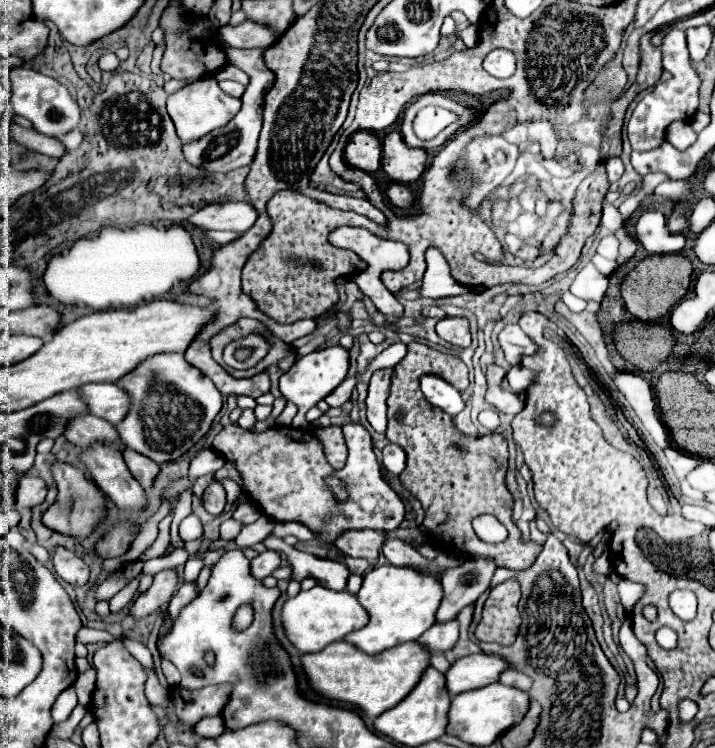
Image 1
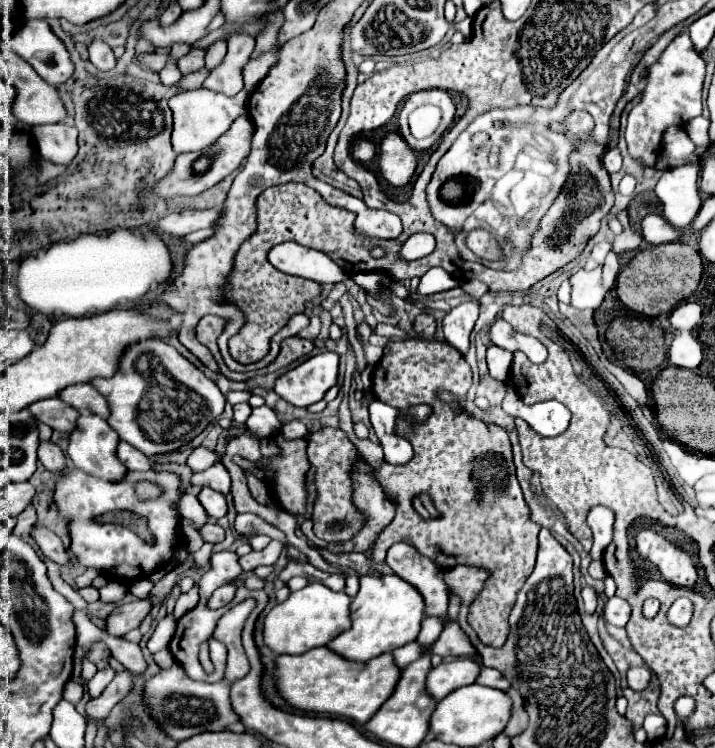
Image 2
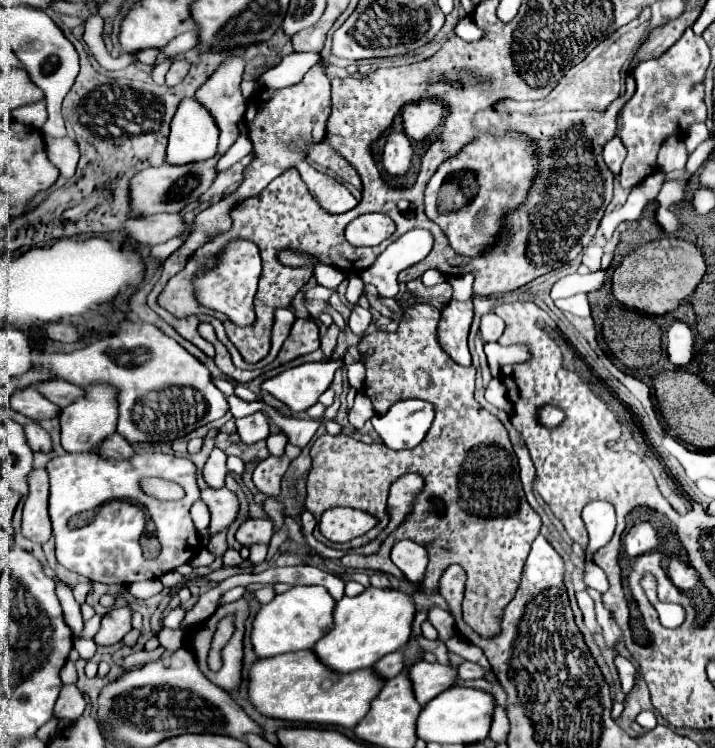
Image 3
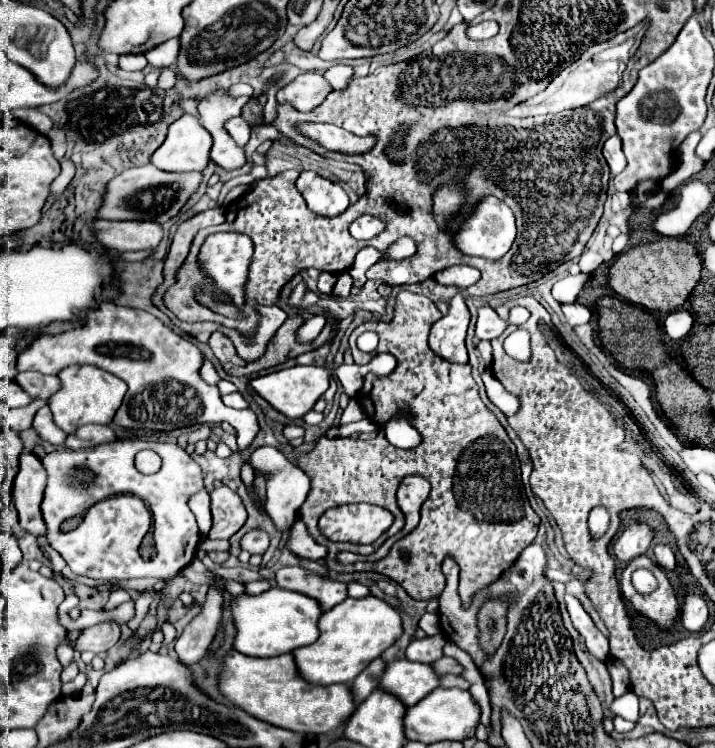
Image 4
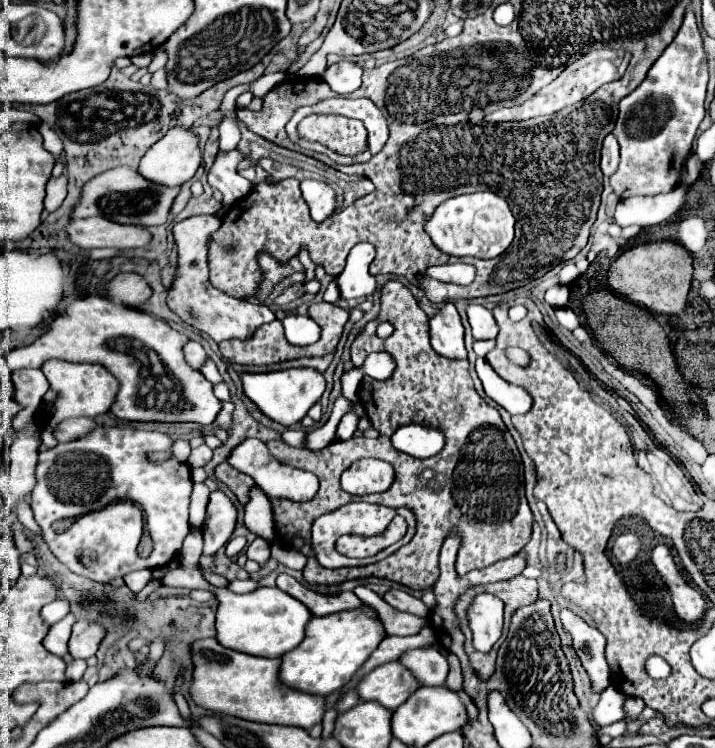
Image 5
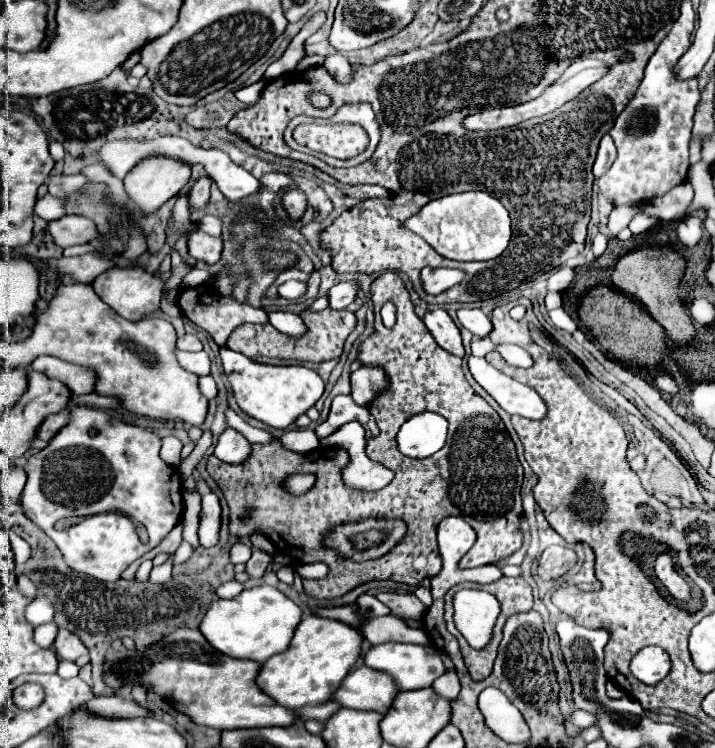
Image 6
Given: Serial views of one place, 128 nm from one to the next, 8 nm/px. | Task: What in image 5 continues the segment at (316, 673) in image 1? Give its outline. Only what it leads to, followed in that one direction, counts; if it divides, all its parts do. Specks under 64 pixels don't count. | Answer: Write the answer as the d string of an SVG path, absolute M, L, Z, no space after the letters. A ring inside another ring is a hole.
M214 638L194 640L190 648L192 648L192 664L194 664L190 698L200 708L220 716L228 714L250 722L284 724L284 726L298 726L306 730L322 722L322 714L324 714L322 696L302 694L284 686L280 688L280 682L276 678L276 672L280 668L278 658L258 658L236 650L228 650L220 646Z

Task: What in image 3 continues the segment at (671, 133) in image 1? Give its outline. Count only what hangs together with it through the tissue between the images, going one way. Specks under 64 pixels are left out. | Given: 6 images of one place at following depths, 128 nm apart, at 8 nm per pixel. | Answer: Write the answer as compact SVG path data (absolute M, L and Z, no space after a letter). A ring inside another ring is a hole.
M672 136L668 142L662 144L658 152L658 166L670 179L688 177L685 169L686 160L688 160L688 152L680 136Z

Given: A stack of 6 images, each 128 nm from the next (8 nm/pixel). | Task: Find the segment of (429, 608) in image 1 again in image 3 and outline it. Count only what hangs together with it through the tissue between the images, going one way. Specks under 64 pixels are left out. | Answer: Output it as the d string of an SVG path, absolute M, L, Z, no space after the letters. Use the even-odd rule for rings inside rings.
M366 588L360 596L348 598L344 596L334 608L334 626L332 630L322 636L312 652L316 658L332 668L334 672L352 672L362 668L372 668L376 660L382 656L400 650L410 634L412 634L412 620L414 620L414 604L412 600L402 594L400 590L380 590L380 588Z

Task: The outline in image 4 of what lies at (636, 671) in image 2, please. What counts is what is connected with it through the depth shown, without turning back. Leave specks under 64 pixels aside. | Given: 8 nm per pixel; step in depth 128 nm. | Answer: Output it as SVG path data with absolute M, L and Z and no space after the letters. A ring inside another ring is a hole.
M608 661L608 671L612 680L612 692L615 697L622 696L629 691L629 672L627 668L616 662Z

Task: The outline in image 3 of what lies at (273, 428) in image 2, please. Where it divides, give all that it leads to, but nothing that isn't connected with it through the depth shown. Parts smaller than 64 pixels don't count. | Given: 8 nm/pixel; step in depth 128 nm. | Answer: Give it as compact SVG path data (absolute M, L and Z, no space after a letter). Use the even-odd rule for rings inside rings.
M256 412L248 418L238 418L236 430L244 444L254 444L258 440L266 440L268 438L268 418L262 412Z

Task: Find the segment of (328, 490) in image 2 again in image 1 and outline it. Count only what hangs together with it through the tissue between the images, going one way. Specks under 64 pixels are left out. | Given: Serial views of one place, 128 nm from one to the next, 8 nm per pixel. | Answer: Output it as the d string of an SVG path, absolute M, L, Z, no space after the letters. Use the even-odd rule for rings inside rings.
M328 426L328 428L316 428L316 436L324 448L326 460L332 468L344 468L347 457L348 449L342 434L340 426Z

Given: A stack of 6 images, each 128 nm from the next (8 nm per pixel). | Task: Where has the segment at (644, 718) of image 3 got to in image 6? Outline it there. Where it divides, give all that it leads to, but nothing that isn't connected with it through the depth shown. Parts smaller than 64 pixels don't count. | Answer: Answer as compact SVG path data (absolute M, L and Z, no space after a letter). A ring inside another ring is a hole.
M576 710L576 712L572 712L568 718L566 718L566 724L572 724L572 726L576 726L576 728L588 728L588 726L592 726L596 722L596 718L592 716L592 714L588 714L588 712L582 712L582 710Z

